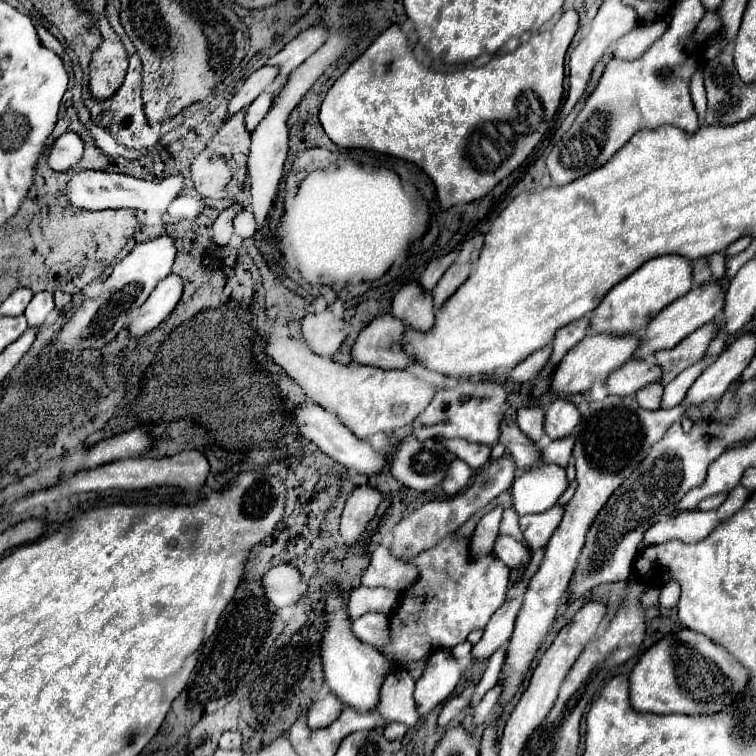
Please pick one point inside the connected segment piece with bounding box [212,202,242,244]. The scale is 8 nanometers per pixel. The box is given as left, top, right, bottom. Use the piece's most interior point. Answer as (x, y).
(222, 227)

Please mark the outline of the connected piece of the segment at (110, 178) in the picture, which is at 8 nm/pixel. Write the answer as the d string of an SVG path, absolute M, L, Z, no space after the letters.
M76 172L68 186L66 186L66 198L74 208L80 210L106 210L106 208L138 208L148 214L166 214L168 206L176 196L180 196L184 188L184 176L170 176L160 182L148 182L134 176L118 174L118 172Z

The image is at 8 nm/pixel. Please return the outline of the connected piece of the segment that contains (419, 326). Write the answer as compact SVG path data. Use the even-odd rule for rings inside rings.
M406 284L392 300L392 316L398 316L412 330L432 330L436 320L432 294L420 284Z

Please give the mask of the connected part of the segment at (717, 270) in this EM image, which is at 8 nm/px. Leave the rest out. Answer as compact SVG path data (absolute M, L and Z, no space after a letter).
M714 254L708 258L710 260L710 266L712 266L712 272L714 272L714 278L726 278L726 258L724 254Z

